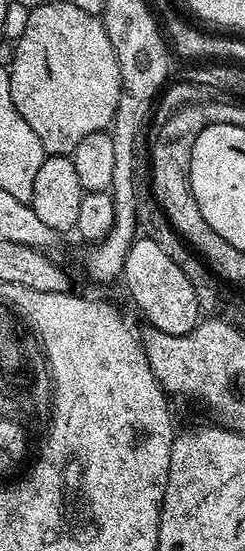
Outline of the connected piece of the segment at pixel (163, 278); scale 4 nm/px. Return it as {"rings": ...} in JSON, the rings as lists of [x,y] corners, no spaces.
{"rings":[[[136,237],[125,256],[121,282],[127,285],[136,308],[147,317],[146,321],[161,332],[187,334],[199,325],[201,311],[193,284],[189,284],[185,272],[181,272],[181,268],[177,268],[177,264],[173,264],[173,260],[165,256],[165,251],[153,244],[153,240]]]}

